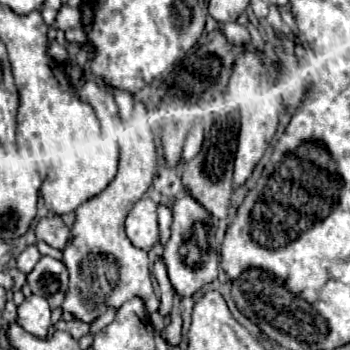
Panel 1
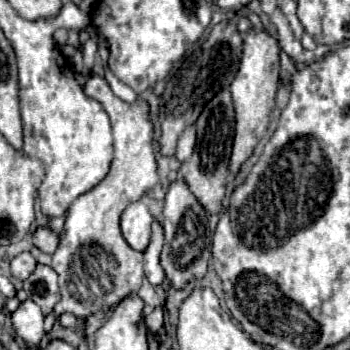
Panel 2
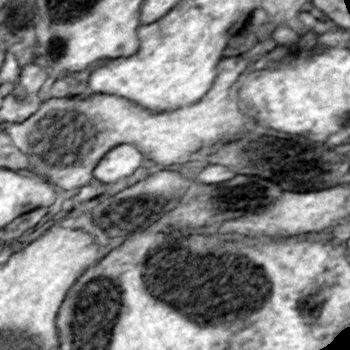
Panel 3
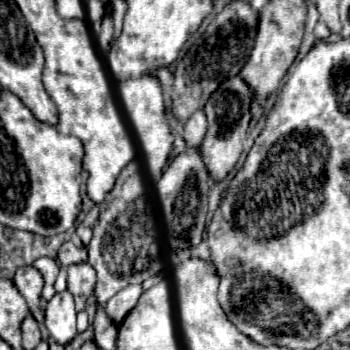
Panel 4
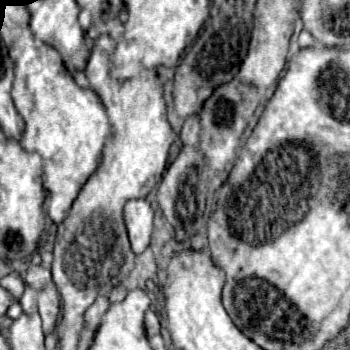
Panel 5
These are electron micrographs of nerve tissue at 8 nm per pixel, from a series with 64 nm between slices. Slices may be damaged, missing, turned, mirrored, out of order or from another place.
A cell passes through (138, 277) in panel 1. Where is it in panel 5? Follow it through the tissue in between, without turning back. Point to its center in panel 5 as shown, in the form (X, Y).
(93, 256)

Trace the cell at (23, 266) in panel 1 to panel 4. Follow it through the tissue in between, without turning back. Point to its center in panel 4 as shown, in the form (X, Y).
(70, 255)

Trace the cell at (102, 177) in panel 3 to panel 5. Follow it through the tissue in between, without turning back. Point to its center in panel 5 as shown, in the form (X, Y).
(139, 213)

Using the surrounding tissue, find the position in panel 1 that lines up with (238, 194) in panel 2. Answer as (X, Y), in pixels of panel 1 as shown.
(245, 192)

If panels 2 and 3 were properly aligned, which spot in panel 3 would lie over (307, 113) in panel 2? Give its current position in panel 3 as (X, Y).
(288, 273)

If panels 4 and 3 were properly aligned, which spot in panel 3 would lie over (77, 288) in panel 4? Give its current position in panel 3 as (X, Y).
(5, 110)

